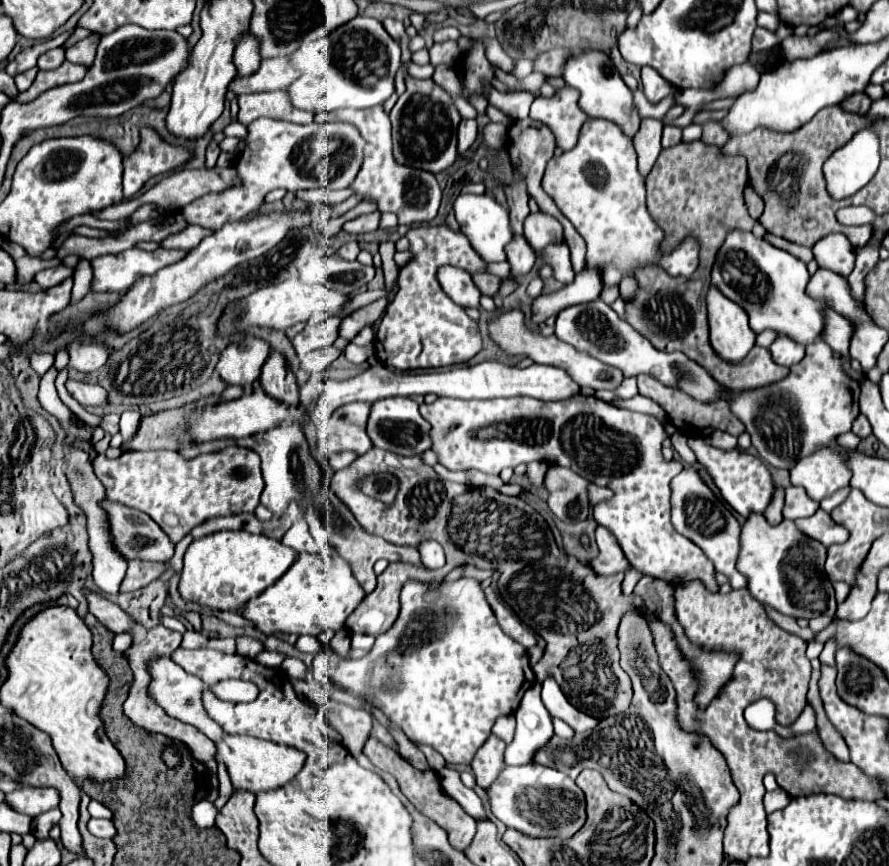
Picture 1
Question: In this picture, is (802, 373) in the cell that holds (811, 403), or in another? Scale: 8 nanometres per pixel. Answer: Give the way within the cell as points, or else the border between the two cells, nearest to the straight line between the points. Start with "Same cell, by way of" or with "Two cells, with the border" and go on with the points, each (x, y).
Same cell, by way of (808, 388)

